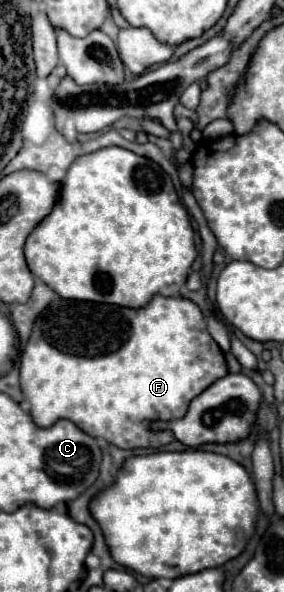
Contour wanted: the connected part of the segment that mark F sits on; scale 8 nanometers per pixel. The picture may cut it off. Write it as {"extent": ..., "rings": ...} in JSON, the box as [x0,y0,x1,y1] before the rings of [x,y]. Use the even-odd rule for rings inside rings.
{"extent":[20,296,228,448],"rings":[[[152,296],[152,300],[144,306],[144,308],[138,308],[138,310],[132,310],[132,308],[122,308],[122,306],[114,306],[114,304],[96,304],[96,302],[80,302],[80,300],[64,300],[64,298],[56,298],[54,302],[50,302],[42,314],[36,318],[34,322],[34,328],[32,328],[32,334],[30,334],[30,340],[22,352],[22,358],[20,358],[20,388],[22,388],[22,394],[24,398],[28,400],[30,404],[30,414],[32,414],[32,420],[40,426],[40,428],[48,428],[52,426],[56,420],[72,420],[82,432],[86,432],[88,436],[92,438],[104,438],[108,440],[110,444],[118,446],[118,448],[160,448],[168,442],[174,440],[174,434],[170,430],[160,430],[160,432],[150,432],[150,422],[152,420],[162,420],[162,422],[168,422],[168,420],[178,420],[182,418],[186,412],[188,412],[188,404],[202,392],[206,390],[210,384],[214,384],[214,380],[222,378],[228,374],[228,368],[226,368],[226,360],[224,360],[224,354],[222,350],[218,348],[218,344],[212,340],[212,336],[208,334],[206,330],[206,320],[200,312],[200,308],[192,302],[192,300],[186,300],[186,298],[166,298],[166,296]],[[200,354],[208,354],[208,360],[200,366],[194,366],[194,362],[200,358]]]}

